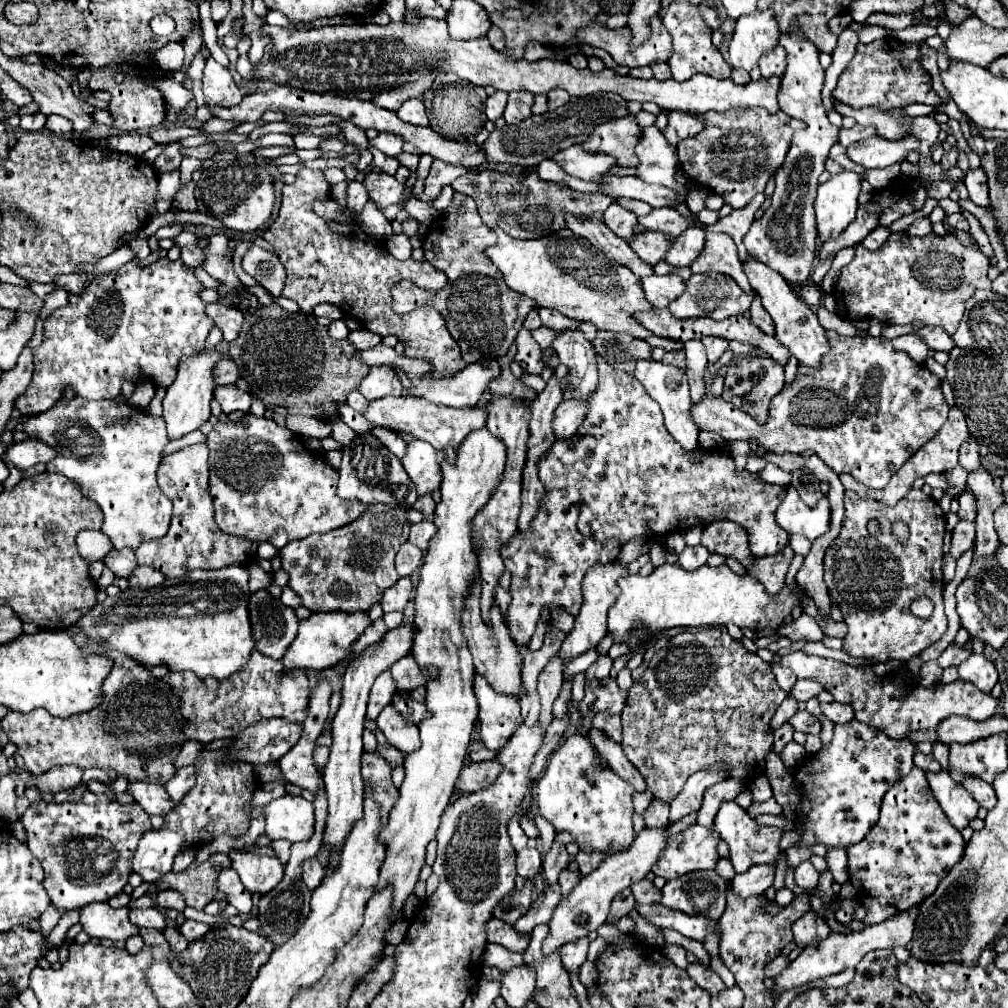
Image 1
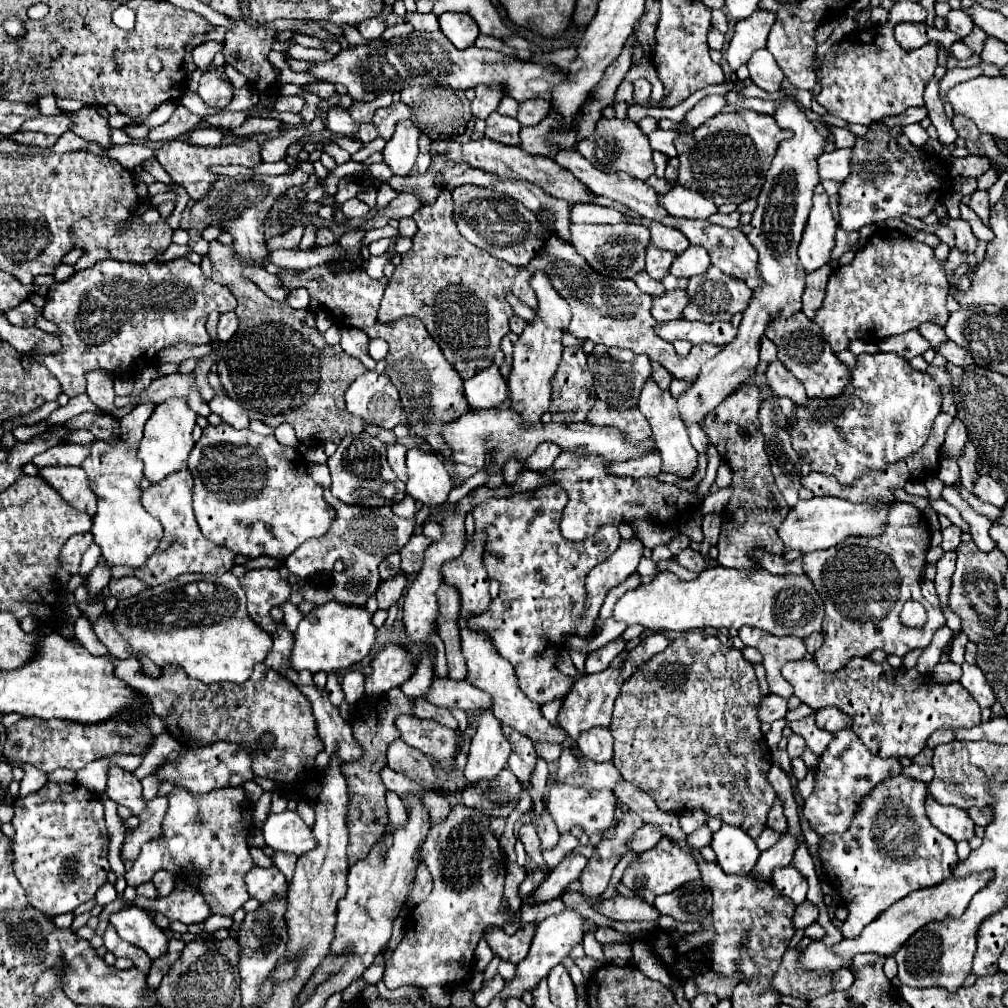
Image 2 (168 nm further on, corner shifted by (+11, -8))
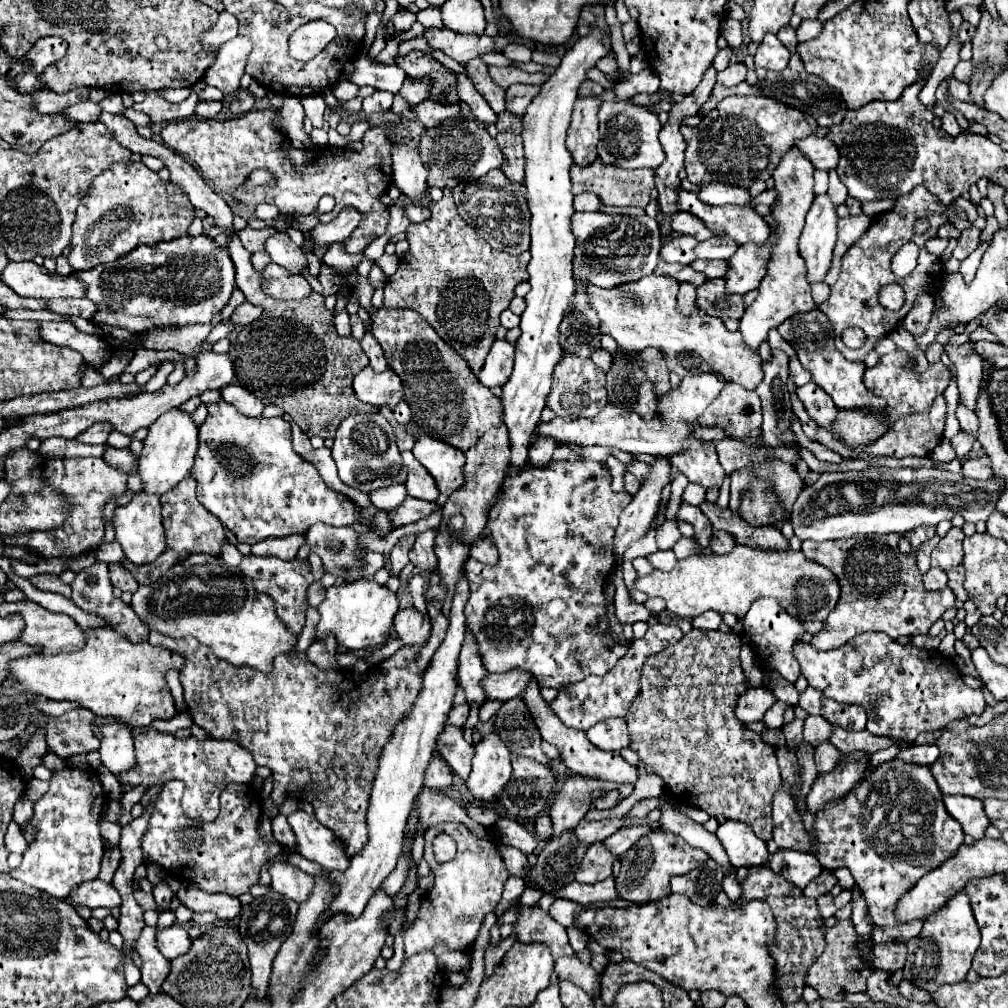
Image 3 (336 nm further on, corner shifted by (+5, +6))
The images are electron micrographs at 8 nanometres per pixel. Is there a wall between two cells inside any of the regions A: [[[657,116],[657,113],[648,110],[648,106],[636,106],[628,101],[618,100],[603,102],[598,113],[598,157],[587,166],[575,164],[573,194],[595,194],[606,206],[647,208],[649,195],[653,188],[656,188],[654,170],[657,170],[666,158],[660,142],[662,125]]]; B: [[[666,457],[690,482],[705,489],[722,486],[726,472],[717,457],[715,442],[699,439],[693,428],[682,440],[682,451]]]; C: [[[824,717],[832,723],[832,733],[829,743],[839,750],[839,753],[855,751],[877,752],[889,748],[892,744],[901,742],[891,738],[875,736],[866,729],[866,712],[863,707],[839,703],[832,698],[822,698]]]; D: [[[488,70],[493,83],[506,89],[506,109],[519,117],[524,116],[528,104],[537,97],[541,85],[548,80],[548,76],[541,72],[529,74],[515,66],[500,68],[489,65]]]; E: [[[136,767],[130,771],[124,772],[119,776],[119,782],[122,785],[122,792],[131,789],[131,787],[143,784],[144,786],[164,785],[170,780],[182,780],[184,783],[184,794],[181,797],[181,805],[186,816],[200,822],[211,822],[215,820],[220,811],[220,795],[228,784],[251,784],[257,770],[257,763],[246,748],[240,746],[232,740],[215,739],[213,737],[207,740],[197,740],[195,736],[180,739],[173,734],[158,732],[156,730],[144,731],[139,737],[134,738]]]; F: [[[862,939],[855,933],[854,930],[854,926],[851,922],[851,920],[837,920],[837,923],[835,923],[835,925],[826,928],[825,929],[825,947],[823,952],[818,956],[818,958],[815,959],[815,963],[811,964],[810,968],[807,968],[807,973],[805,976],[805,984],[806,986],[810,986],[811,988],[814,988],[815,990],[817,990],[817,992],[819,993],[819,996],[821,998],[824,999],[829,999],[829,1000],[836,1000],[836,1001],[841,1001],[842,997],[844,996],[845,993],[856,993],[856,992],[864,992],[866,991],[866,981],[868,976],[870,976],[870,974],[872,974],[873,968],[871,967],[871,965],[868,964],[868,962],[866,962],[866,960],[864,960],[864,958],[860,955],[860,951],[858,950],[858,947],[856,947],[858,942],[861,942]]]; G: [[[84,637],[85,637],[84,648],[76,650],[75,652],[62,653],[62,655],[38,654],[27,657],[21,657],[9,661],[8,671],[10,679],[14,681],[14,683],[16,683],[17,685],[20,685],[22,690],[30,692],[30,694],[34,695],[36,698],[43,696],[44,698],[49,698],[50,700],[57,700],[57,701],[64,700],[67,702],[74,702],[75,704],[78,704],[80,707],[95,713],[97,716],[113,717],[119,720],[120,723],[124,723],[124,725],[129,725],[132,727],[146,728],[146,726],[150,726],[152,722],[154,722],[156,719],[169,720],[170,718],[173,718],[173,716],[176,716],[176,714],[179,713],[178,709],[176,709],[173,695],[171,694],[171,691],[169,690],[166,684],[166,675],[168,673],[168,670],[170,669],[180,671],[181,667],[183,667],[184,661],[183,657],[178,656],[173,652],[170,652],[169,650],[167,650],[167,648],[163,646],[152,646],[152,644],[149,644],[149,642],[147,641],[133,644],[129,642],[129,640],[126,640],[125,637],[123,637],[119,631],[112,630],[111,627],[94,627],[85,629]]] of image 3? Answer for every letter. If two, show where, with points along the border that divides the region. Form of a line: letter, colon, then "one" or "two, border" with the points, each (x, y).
A: two, border (598, 156), (610, 165), (626, 169), (648, 167), (653, 171)
B: one
C: two, border (832, 723), (835, 722), (846, 729), (865, 729)
D: two, border (539, 87), (536, 84), (518, 82), (512, 83), (505, 88)
E: one
F: one
G: one

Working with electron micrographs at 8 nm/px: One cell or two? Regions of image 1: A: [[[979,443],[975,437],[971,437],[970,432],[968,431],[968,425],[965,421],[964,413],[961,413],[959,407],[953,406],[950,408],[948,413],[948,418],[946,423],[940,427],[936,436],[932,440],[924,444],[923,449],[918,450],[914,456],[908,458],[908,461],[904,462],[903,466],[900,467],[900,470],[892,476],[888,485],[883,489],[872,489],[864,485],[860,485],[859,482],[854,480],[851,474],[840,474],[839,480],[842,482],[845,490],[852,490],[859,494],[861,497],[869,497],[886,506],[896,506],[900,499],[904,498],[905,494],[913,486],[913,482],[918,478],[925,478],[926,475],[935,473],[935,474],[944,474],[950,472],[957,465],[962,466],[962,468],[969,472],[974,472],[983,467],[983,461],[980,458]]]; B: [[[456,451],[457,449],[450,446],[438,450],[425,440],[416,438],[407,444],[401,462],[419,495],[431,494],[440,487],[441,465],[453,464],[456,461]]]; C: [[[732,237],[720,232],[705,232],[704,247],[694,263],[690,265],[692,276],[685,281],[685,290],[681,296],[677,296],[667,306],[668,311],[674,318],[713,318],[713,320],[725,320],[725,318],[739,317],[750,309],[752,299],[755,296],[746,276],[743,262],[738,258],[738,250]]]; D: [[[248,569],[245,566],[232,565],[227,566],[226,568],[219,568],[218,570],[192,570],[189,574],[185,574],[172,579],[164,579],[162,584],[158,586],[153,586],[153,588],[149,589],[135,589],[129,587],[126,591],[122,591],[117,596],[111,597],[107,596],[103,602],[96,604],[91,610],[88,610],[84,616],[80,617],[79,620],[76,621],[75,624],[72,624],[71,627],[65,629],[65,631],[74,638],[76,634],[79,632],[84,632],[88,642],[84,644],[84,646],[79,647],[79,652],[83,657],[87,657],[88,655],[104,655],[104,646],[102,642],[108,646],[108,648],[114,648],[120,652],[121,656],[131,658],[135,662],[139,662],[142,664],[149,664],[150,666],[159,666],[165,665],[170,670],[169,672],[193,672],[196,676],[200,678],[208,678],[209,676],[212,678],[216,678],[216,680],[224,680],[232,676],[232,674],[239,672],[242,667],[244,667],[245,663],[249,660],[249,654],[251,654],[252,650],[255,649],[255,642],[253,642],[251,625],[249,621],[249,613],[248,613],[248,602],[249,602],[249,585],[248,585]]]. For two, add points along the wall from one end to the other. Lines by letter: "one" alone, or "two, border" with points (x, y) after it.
A: two, border (970, 436), (959, 448), (959, 464)
B: one
C: two, border (693, 274), (708, 272), (724, 273), (742, 289), (752, 291)
D: one

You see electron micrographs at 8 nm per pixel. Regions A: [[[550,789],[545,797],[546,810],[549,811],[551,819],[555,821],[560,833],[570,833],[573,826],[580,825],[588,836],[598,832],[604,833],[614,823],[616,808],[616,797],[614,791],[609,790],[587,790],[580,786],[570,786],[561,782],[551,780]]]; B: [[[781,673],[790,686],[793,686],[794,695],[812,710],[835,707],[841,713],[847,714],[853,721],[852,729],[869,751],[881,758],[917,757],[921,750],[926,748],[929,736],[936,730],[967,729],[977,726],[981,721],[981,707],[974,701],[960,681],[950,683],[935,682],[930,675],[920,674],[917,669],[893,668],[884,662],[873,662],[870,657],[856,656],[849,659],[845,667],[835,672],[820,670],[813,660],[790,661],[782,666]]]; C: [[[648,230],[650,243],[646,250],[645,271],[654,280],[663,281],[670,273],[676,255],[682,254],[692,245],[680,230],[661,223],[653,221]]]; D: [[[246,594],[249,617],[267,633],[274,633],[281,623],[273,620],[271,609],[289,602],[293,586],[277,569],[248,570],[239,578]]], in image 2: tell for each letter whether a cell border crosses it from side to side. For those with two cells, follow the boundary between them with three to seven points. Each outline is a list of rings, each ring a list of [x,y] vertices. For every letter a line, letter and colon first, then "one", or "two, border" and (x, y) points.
A: one
B: one
C: two, border (650, 243), (669, 250), (675, 255)
D: one

